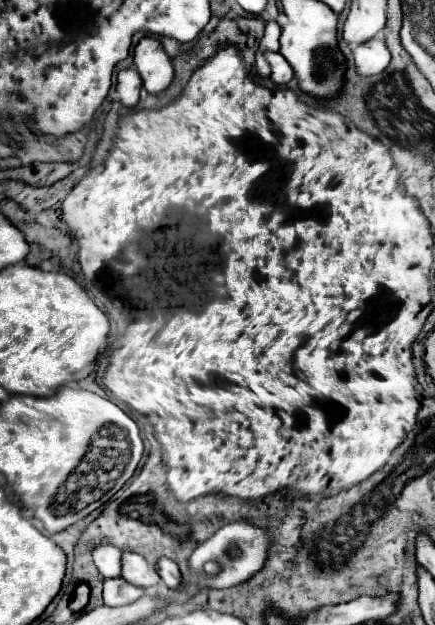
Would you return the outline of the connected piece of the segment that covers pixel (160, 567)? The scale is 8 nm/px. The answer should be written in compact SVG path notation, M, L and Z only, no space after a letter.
M161 557L155 567L157 567L157 573L161 575L161 579L163 579L163 583L167 587L175 589L181 583L181 573L179 573L179 567L177 567L177 563L173 559Z

